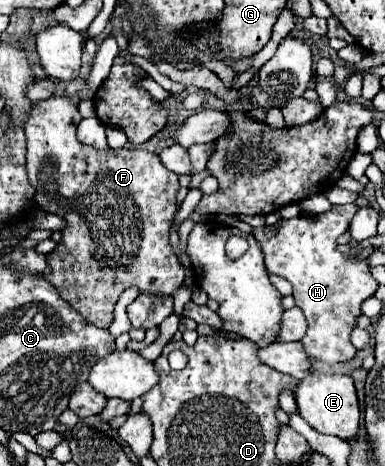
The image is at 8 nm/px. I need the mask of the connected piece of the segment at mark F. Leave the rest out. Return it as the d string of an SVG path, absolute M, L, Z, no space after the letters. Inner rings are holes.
M53 96L37 102L33 118L29 118L29 126L25 126L27 174L37 190L35 202L45 212L59 214L67 224L61 230L61 242L47 254L49 272L45 272L43 278L59 290L61 298L75 308L87 324L109 328L113 322L113 308L127 288L135 286L143 294L173 296L183 286L183 268L169 246L169 228L177 212L179 180L177 174L161 164L157 154L143 148L97 150L81 144L75 136L77 122L81 122L77 106L65 96Z

